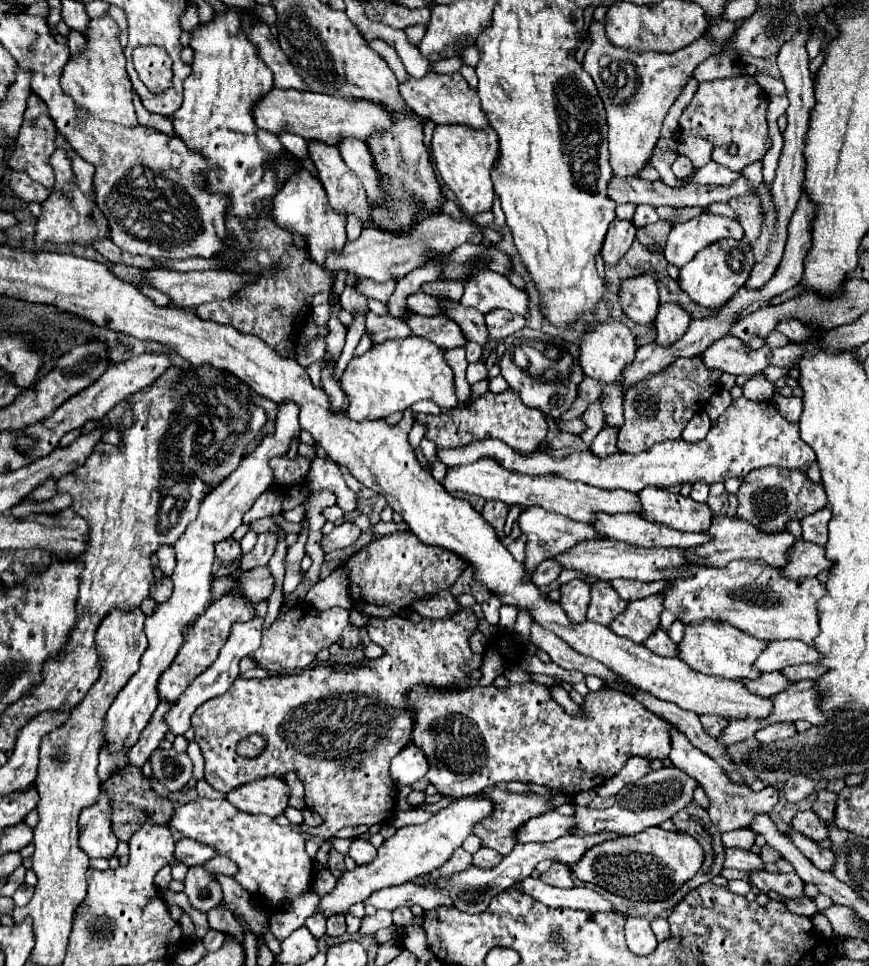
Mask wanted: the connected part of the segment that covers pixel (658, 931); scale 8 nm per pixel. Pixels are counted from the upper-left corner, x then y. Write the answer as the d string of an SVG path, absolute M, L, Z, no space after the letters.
M660 917L654 919L652 921L652 931L654 931L654 935L656 935L658 941L664 941L664 939L670 937L670 925L668 925L666 919L660 919Z

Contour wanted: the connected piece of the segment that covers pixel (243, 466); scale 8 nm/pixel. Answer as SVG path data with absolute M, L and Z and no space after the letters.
M282 401L278 405L278 413L276 413L276 421L274 421L276 431L270 435L264 435L260 439L260 443L256 445L256 449L240 461L238 469L228 479L224 479L218 487L212 489L212 493L200 505L200 513L198 513L196 521L192 521L192 525L188 525L188 529L180 535L180 541L176 541L176 545L174 545L176 567L172 573L174 591L172 591L170 599L160 603L154 609L154 613L150 617L146 617L144 631L148 637L148 649L142 655L140 669L132 675L132 679L116 695L116 699L112 701L112 705L106 713L106 719L104 719L104 745L110 753L128 751L132 745L136 745L136 741L140 739L140 733L148 727L148 721L152 719L152 713L156 711L156 705L160 703L158 691L156 691L158 677L174 661L174 657L184 641L182 637L184 637L186 627L192 621L196 621L196 617L200 613L204 613L204 609L212 603L210 585L212 585L214 543L230 537L242 525L242 517L252 507L252 501L256 501L256 497L260 497L260 493L268 491L270 485L274 483L274 473L272 473L270 461L272 461L272 457L284 457L290 449L290 443L300 439L302 429L300 429L298 415L300 415L300 407L296 403Z

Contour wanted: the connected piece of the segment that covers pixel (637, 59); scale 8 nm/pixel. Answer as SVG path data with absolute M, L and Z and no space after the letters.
M602 21L590 23L590 35L592 45L586 51L582 65L592 75L606 107L608 161L616 177L636 177L650 161L660 139L662 121L688 77L692 77L694 67L710 55L720 53L722 45L712 43L708 37L700 37L676 53L632 53L630 49L616 49L616 45L604 37Z

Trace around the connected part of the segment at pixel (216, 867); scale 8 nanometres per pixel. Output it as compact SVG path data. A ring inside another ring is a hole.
M214 857L212 861L206 861L202 867L212 875L224 873L224 875L232 877L236 873L236 865L232 865L232 861L228 861L228 857Z

